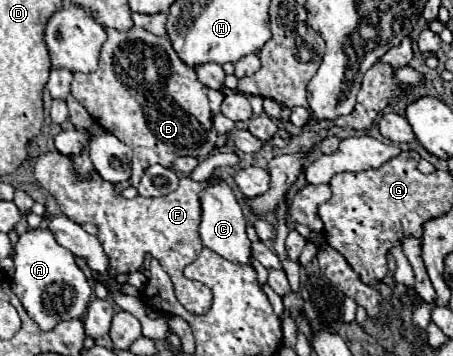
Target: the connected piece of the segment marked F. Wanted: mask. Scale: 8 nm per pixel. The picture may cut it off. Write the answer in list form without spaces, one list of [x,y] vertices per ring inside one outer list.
[[[45,153],[43,157],[37,159],[35,179],[45,191],[49,191],[49,195],[53,195],[63,215],[67,215],[75,223],[97,225],[99,229],[97,239],[101,241],[105,255],[109,257],[109,265],[113,265],[113,273],[117,275],[123,273],[123,267],[127,267],[129,271],[139,271],[145,255],[149,253],[169,273],[175,285],[175,295],[187,311],[197,315],[209,311],[213,293],[209,291],[207,285],[199,281],[189,281],[183,275],[183,269],[189,263],[193,263],[203,249],[203,243],[199,239],[199,223],[201,223],[199,193],[205,187],[209,187],[215,179],[193,181],[191,177],[183,177],[177,191],[165,197],[145,199],[137,195],[135,199],[125,199],[121,193],[115,191],[115,185],[101,179],[97,171],[93,171],[87,179],[77,177],[77,173],[73,171],[71,157],[65,157],[61,153]]]

